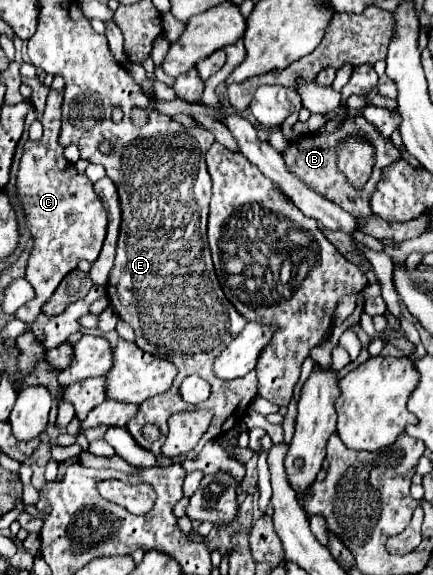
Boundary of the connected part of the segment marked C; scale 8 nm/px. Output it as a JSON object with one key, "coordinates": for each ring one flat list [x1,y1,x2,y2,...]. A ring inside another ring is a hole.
{"coordinates":[[49,90,47,106,43,112,43,136,37,142,27,142,17,174,17,198,27,212,27,224,33,234,33,252,27,264,27,280,37,292,37,298,17,310,17,318,33,322,41,314,41,306,51,298,59,282,77,268,79,260,93,264,101,252,107,232,107,212,103,202,93,190,93,182,75,170,63,156,59,144,61,132,61,104,63,92]]}

